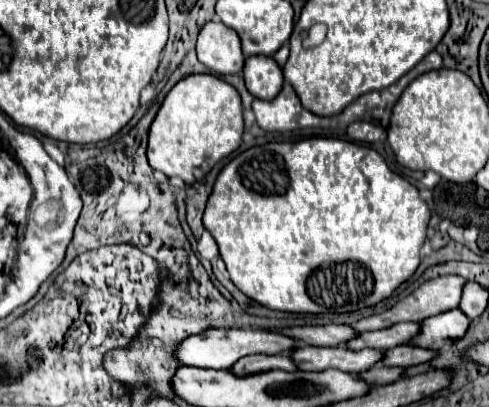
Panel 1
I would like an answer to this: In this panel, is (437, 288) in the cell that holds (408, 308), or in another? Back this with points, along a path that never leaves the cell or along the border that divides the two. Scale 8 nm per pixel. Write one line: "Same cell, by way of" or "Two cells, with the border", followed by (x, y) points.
Same cell, by way of (414, 308)

